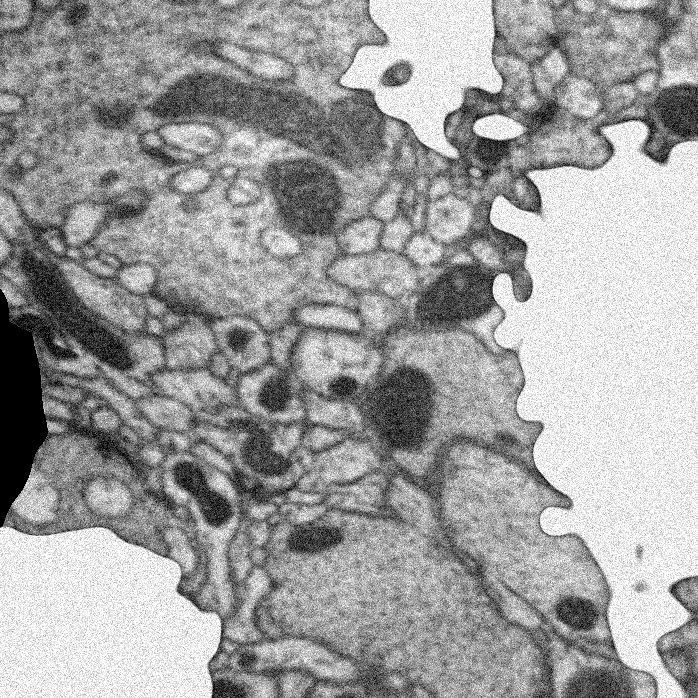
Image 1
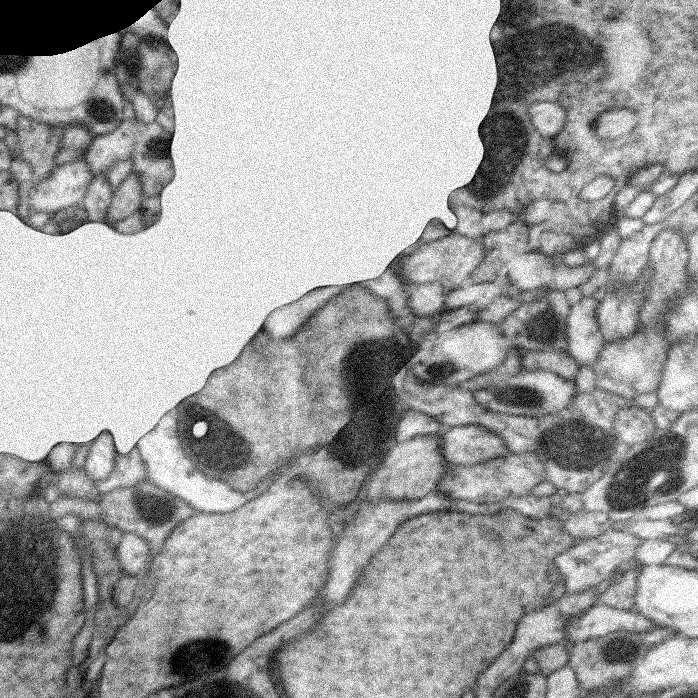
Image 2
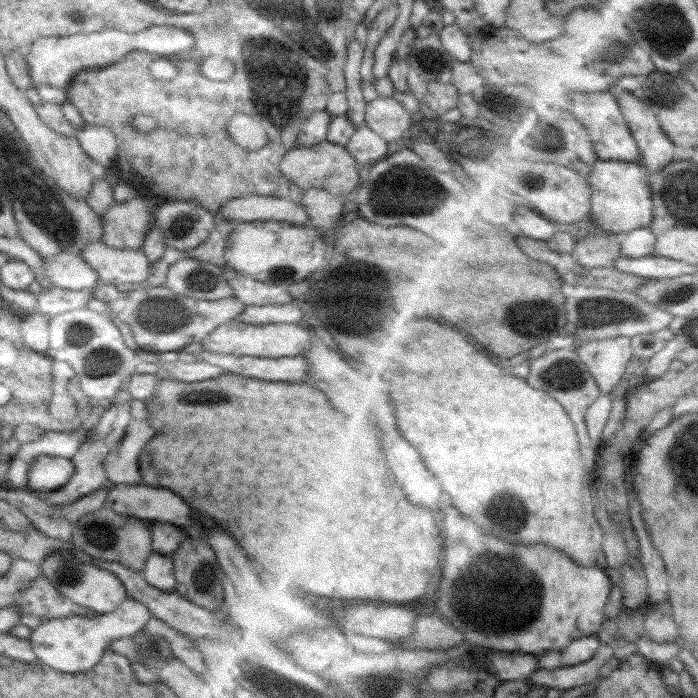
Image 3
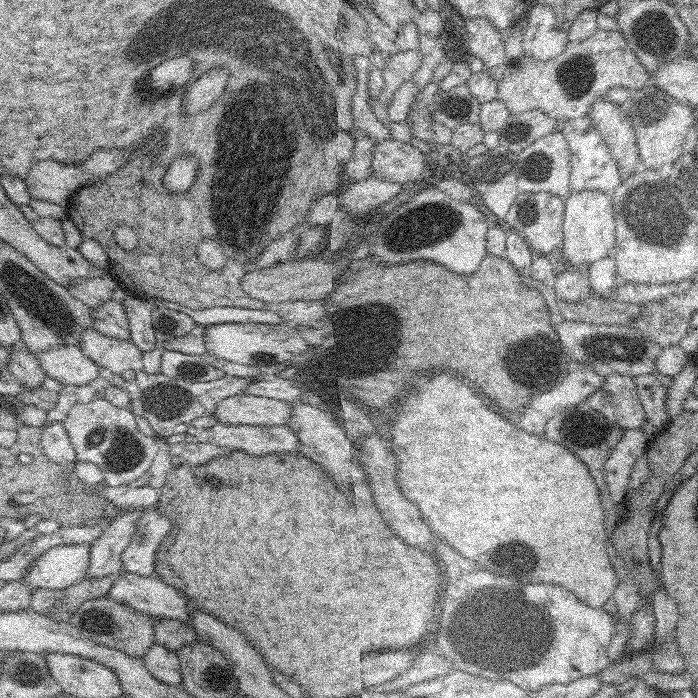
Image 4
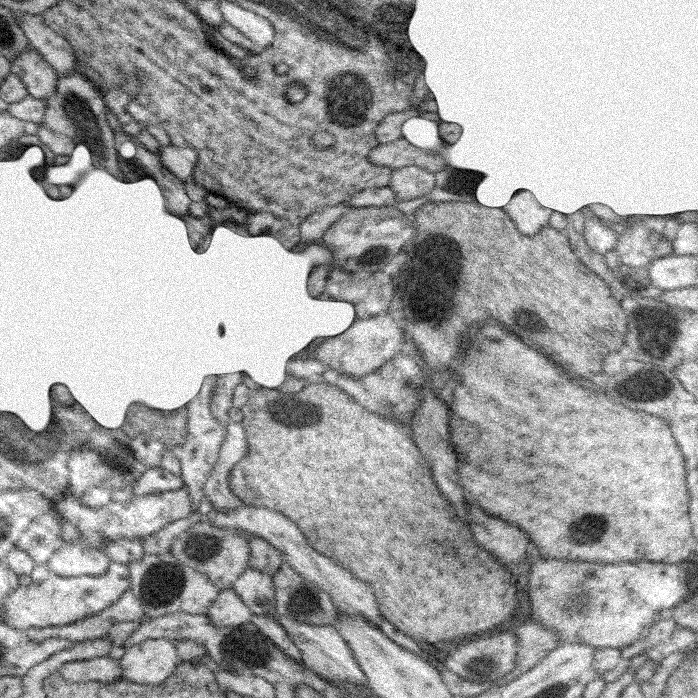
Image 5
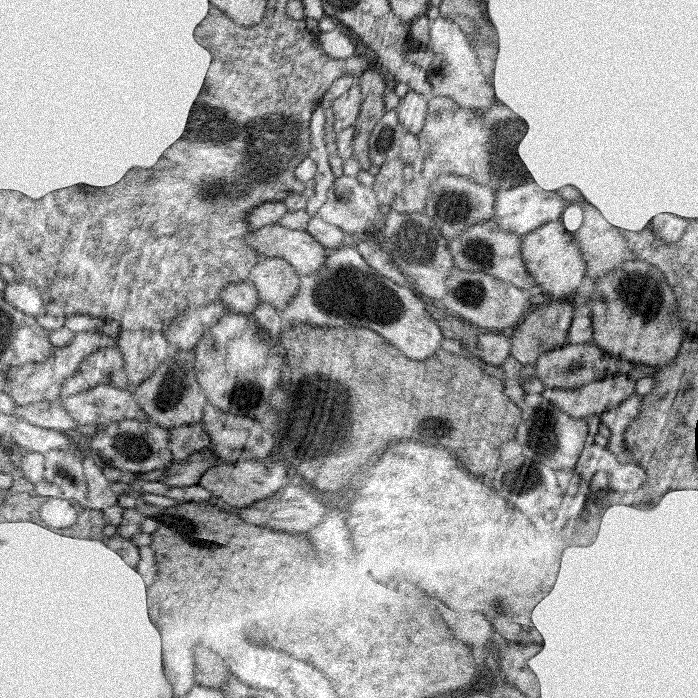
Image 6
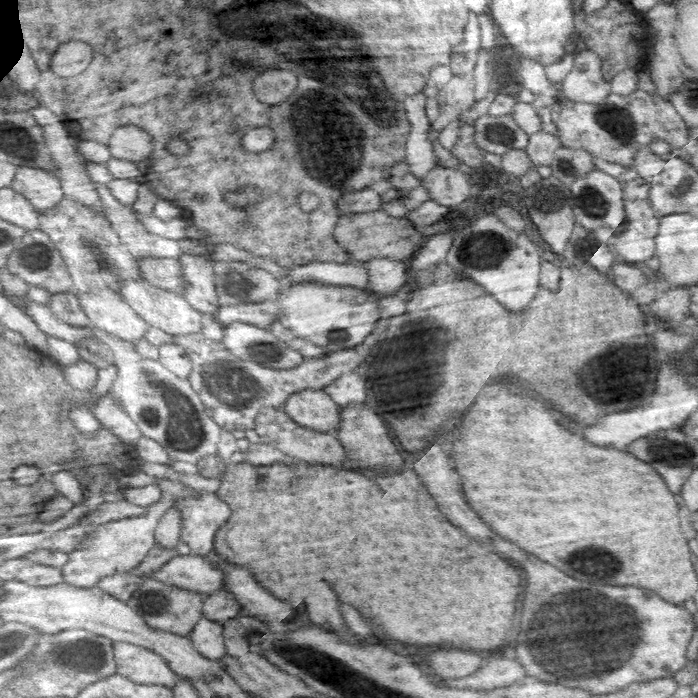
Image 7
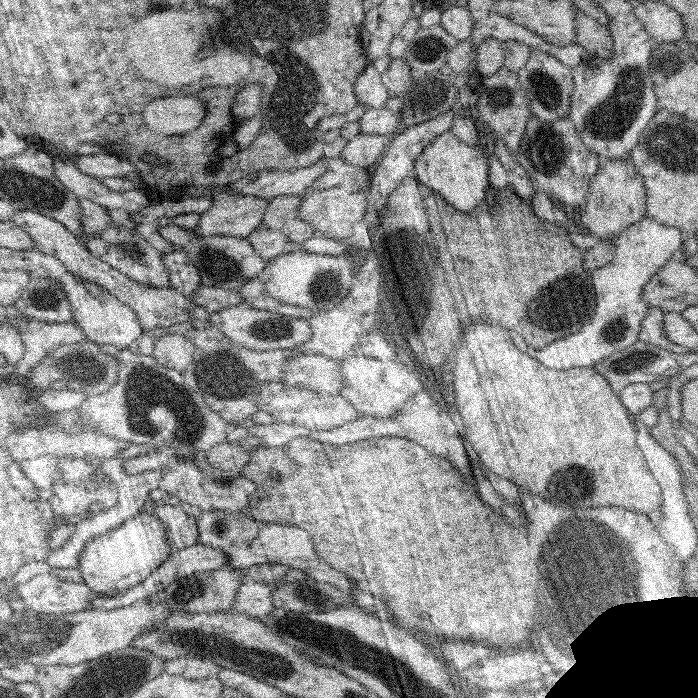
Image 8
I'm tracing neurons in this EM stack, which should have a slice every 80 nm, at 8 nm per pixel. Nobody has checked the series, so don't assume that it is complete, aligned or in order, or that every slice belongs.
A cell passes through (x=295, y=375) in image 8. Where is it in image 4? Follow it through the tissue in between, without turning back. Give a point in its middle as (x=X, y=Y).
(x=247, y=409)

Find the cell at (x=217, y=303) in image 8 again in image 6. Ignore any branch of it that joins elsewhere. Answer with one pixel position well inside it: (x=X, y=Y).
(x=188, y=329)

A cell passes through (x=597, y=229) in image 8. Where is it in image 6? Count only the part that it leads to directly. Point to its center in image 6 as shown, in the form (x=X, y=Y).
(x=558, y=269)

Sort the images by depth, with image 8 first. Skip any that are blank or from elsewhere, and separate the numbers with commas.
8, 2, 7, 4, 3, 1, 5, 6

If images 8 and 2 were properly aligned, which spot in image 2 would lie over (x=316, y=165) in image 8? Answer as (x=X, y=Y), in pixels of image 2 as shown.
(x=474, y=211)

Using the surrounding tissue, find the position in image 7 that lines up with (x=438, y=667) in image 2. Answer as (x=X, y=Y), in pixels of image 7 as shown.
(x=372, y=574)

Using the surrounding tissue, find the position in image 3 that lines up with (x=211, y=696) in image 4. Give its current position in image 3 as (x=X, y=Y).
(x=199, y=593)

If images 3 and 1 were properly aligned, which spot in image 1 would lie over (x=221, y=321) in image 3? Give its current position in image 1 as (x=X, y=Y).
(x=297, y=443)

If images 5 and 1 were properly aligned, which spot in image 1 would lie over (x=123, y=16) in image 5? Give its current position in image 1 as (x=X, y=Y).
(x=60, y=166)

